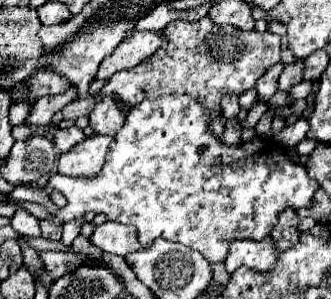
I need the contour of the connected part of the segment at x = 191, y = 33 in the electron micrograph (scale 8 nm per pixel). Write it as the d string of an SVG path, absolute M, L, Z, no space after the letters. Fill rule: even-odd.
M209 17L199 21L171 21L163 29L163 35L167 35L167 47L159 47L139 67L115 73L99 91L95 103L109 93L117 93L129 105L137 105L143 99L157 99L165 93L195 93L199 101L219 105L223 95L239 95L253 89L255 81L281 61L279 35L215 25Z

